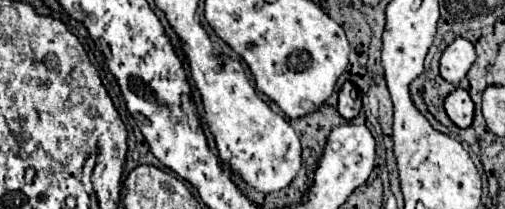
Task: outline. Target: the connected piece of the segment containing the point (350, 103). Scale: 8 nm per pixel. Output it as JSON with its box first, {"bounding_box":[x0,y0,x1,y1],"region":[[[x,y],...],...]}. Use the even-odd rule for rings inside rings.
{"bounding_box":[338,82,362,120],"region":[[[346,82],[338,94],[338,112],[346,120],[352,120],[354,116],[358,116],[360,108],[362,108],[362,98],[360,98],[358,88],[352,82]]]}

